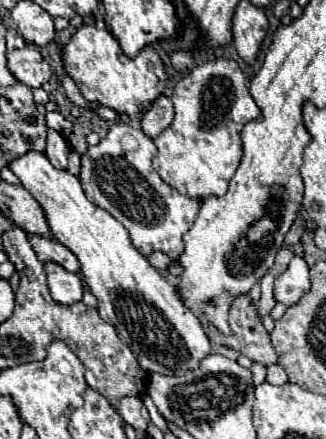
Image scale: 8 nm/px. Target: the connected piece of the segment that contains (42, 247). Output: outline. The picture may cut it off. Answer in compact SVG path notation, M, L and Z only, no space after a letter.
M35 234L33 236L33 250L41 262L51 260L51 262L61 264L69 272L79 272L79 262L77 262L75 254L53 238L45 238L45 236Z

